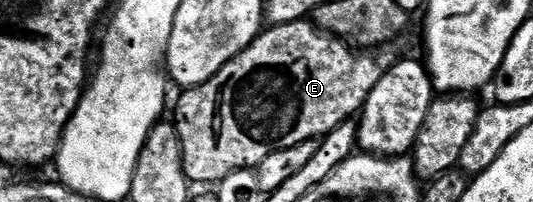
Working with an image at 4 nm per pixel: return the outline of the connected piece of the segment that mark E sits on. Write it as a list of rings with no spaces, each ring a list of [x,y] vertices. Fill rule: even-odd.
[[[306,18],[292,21],[291,24],[275,24],[259,32],[258,37],[239,56],[229,60],[212,78],[208,78],[208,82],[197,84],[195,88],[187,88],[181,93],[182,97],[178,100],[178,113],[172,117],[172,120],[178,129],[178,138],[182,143],[182,168],[186,171],[187,181],[194,186],[197,184],[217,185],[233,172],[249,170],[248,168],[257,169],[258,164],[264,162],[264,158],[275,155],[280,146],[291,148],[300,142],[323,138],[341,126],[338,120],[344,123],[357,117],[377,85],[374,80],[366,80],[366,54],[360,60],[354,60],[357,53],[345,39],[331,36],[329,32],[322,31]],[[194,89],[200,92],[196,98],[194,98]]]

